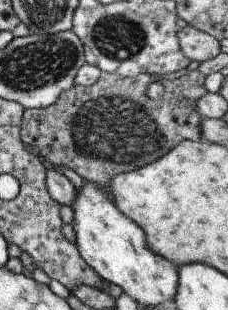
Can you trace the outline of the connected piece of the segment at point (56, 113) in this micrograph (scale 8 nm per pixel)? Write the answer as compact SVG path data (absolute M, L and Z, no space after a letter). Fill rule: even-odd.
M191 70L177 79L160 79L150 74L122 77L116 74L101 73L99 78L88 87L72 84L65 89L58 99L48 107L34 109L23 108L19 125L21 142L34 151L47 166L68 167L82 179L97 184L102 189L110 185L114 175L138 169L160 159L168 149L178 145L179 141L198 141L201 138L200 121L202 117L196 111L196 101L206 93L204 75L198 70ZM153 81L159 81L164 87L160 99L150 99L146 87Z

